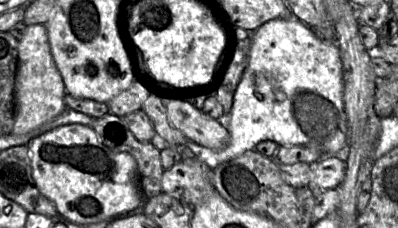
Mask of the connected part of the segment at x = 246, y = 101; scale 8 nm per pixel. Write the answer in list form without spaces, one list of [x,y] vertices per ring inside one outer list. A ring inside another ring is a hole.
[[[271,20],[251,33],[249,61],[233,97],[230,115],[217,121],[228,130],[230,141],[222,150],[212,150],[187,141],[184,148],[209,169],[245,152],[255,150],[261,141],[274,141],[281,146],[306,146],[315,148],[325,156],[343,153],[349,144],[349,128],[343,102],[342,60],[335,41],[326,41],[300,20]]]

